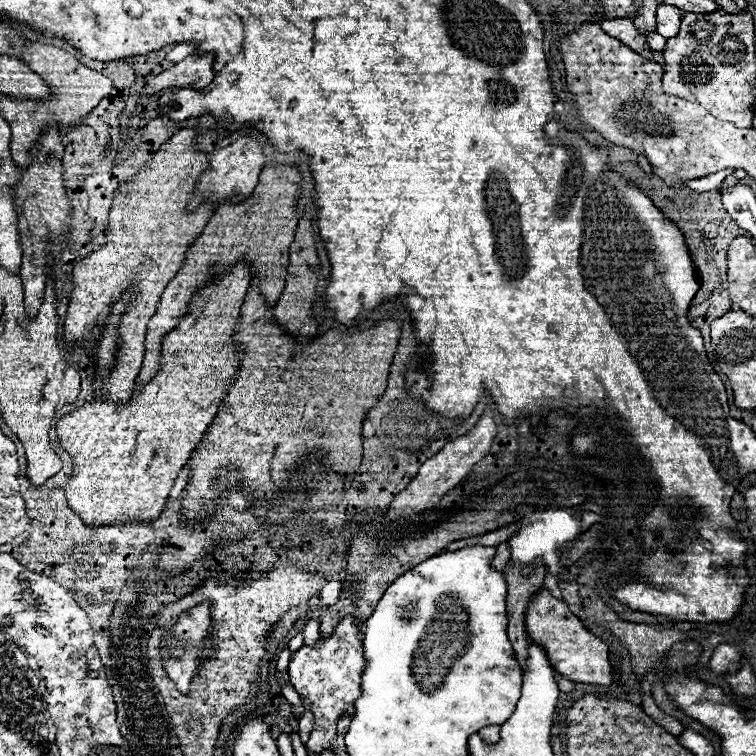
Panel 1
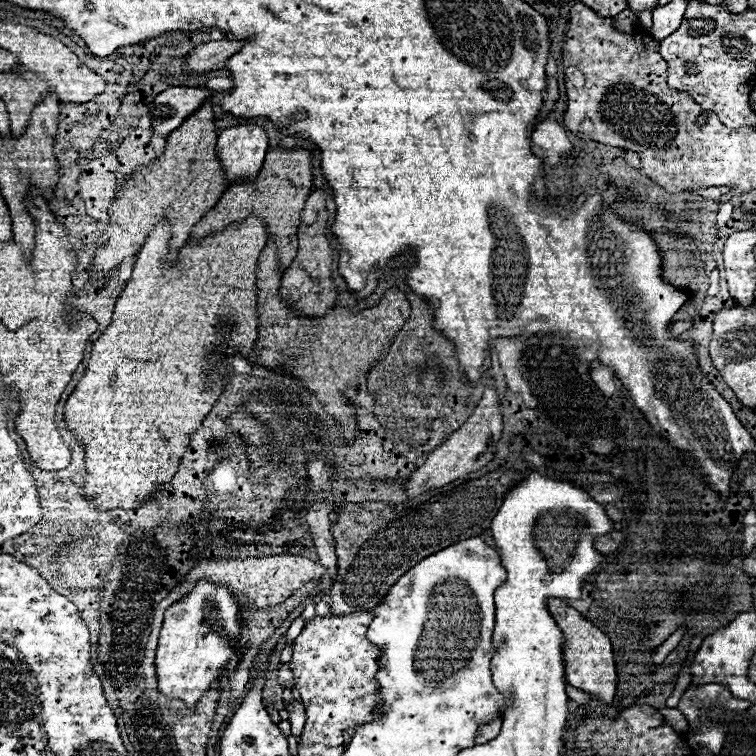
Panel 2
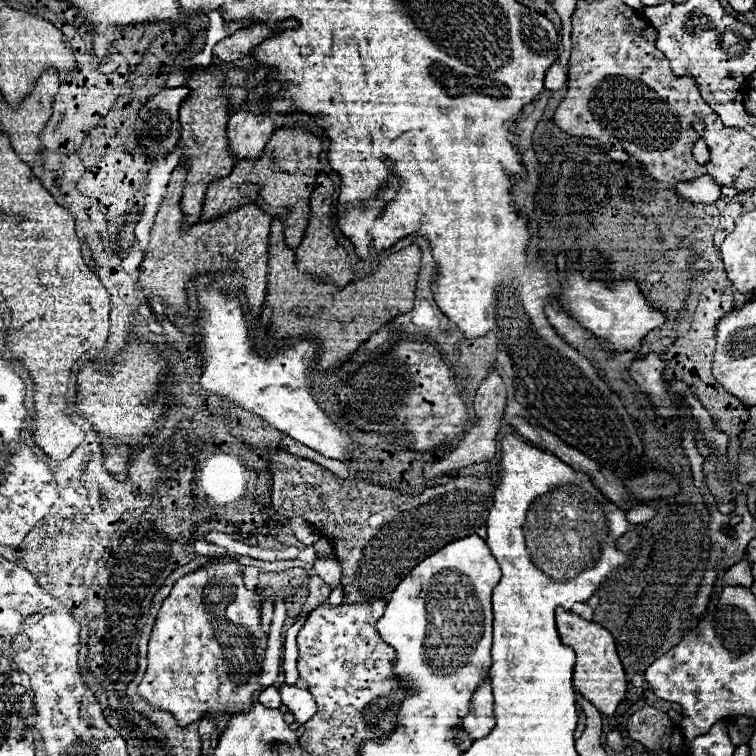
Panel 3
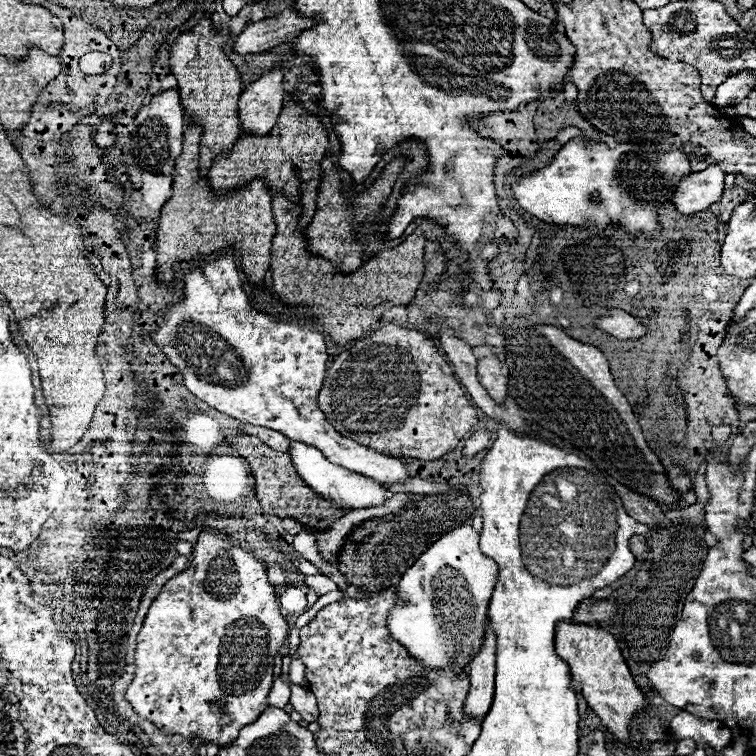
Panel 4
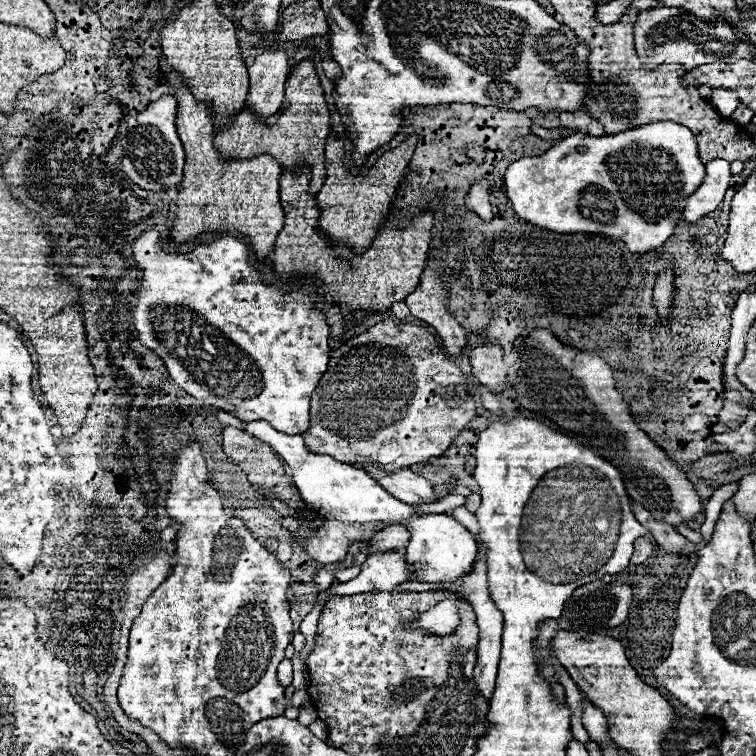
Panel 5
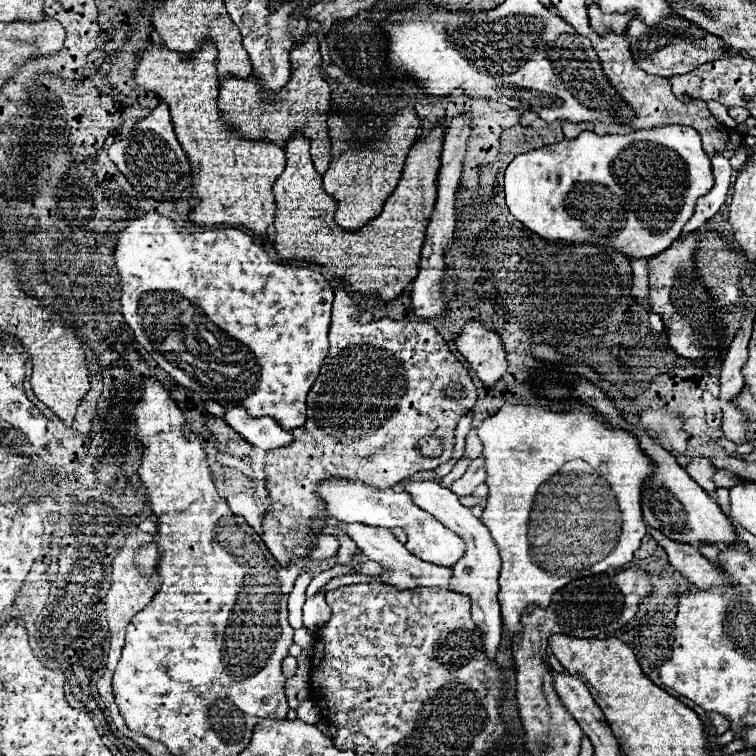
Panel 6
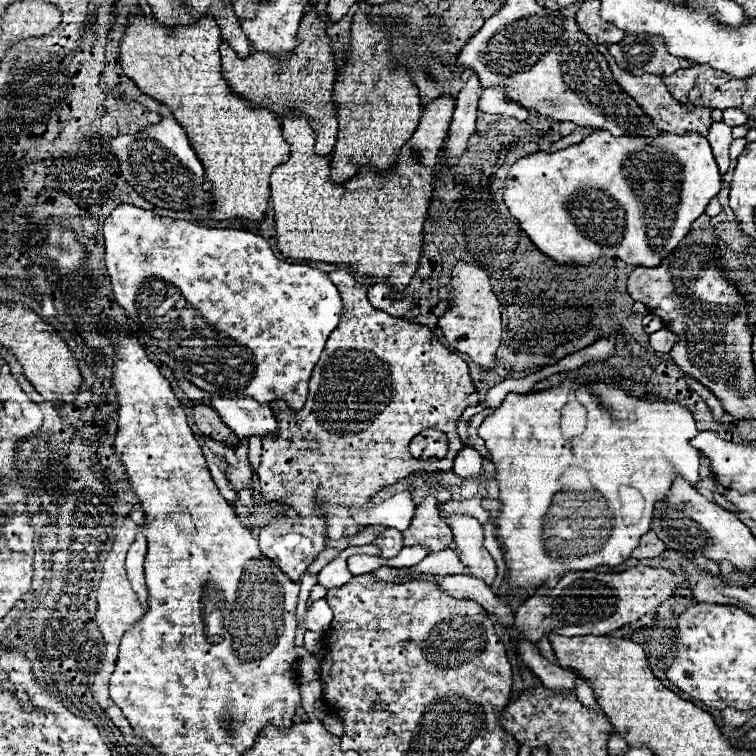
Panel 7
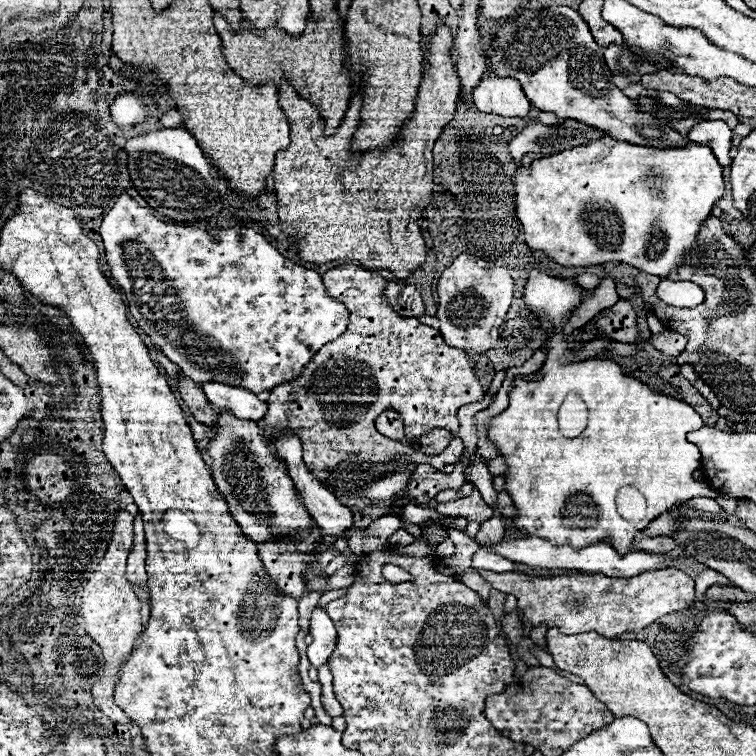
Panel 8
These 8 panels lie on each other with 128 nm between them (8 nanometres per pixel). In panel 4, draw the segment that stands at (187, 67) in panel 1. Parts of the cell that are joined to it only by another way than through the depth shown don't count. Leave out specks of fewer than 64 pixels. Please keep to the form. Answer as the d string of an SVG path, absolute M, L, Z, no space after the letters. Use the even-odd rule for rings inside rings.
M286 8L280 14L248 24L248 28L244 28L238 34L236 42L232 44L232 52L236 54L264 52L282 42L294 40L302 30L308 30L310 26L316 26L316 20L302 18L294 12L294 8Z

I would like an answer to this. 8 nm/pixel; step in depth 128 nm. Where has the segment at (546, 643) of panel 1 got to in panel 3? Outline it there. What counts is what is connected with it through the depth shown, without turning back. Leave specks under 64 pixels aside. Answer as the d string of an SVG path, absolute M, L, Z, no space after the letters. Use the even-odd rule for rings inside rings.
M556 608L556 626L558 626L562 642L572 646L576 652L576 664L574 664L574 676L572 676L574 688L586 700L590 700L604 716L614 716L618 704L622 702L626 694L626 678L624 678L620 658L616 654L612 634L600 624L588 622L580 618L578 614L564 608Z

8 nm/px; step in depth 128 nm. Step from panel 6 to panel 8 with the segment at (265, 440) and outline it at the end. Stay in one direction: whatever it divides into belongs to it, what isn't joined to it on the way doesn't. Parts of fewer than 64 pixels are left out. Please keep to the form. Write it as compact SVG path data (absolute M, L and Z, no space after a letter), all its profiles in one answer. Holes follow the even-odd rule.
M204 384L202 386L204 394L216 406L220 412L230 412L238 420L252 420L258 422L266 414L266 402L258 398L258 394L242 390L242 388L232 388L226 384Z

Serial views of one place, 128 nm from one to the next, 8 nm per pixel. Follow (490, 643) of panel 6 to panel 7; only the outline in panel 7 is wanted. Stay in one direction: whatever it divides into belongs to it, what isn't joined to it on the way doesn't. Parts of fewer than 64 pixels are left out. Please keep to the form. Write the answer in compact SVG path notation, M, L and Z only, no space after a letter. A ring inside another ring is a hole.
M440 508L438 514L448 518L448 526L456 542L456 554L464 568L470 572L470 576L476 576L492 586L496 578L496 562L484 548L484 526L466 514L452 514Z

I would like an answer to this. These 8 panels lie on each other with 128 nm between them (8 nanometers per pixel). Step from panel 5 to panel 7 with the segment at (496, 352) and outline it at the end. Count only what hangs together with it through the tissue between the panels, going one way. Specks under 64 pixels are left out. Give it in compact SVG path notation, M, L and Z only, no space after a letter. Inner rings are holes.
M458 262L452 270L452 308L440 318L440 330L446 342L472 358L482 370L490 370L496 366L496 350L502 342L502 328L500 328L500 302L494 298L488 272L470 266L466 262Z

